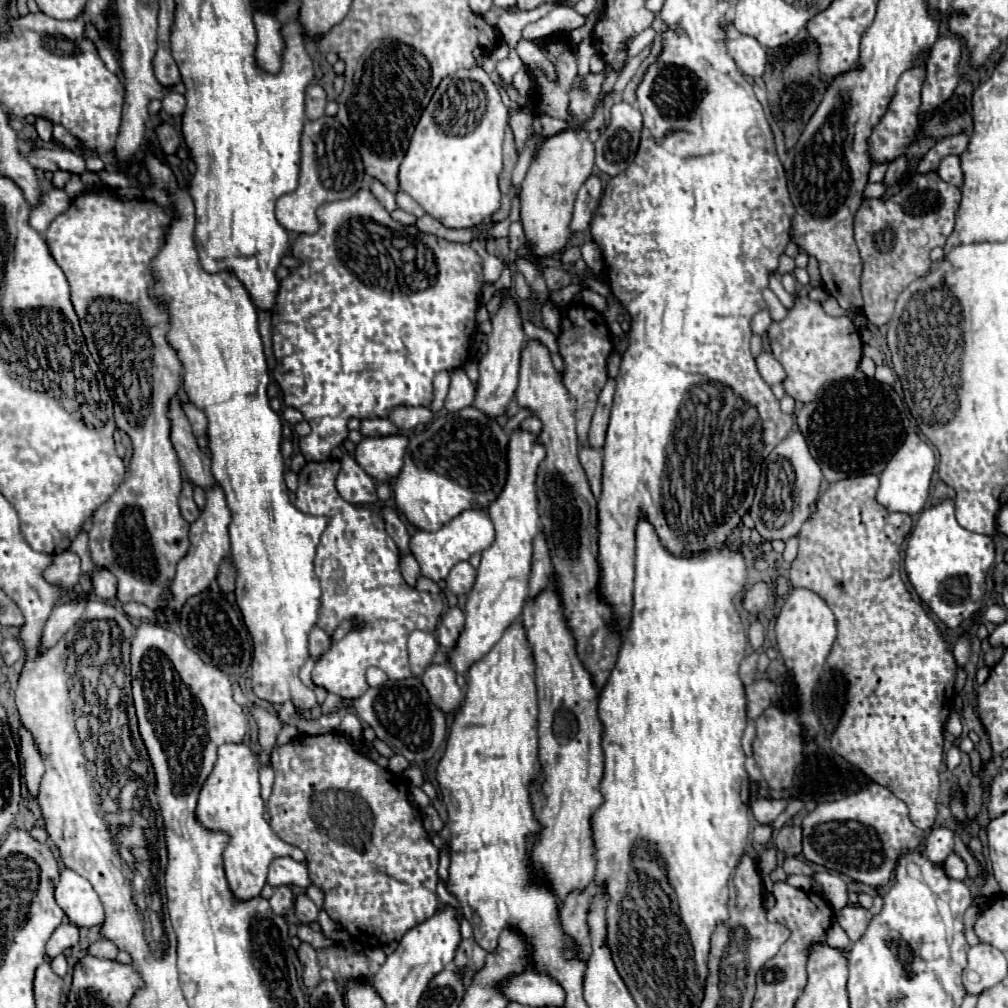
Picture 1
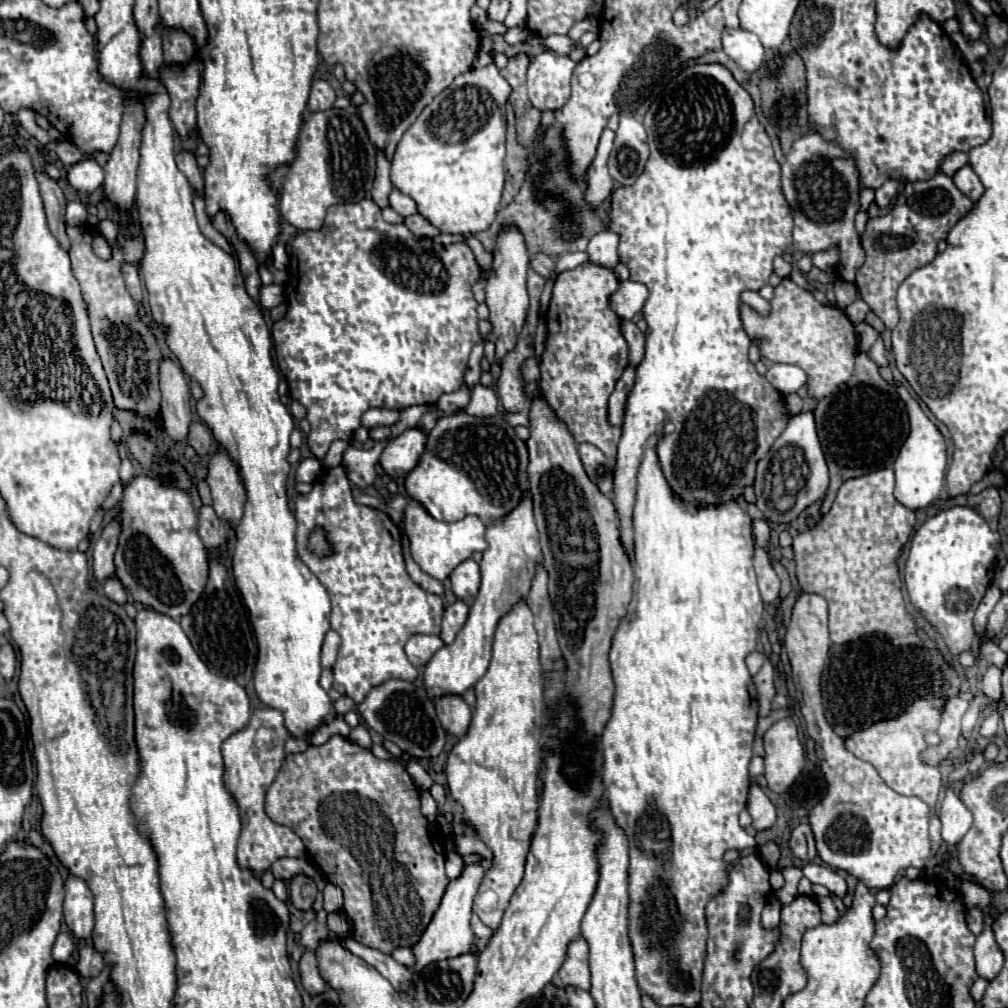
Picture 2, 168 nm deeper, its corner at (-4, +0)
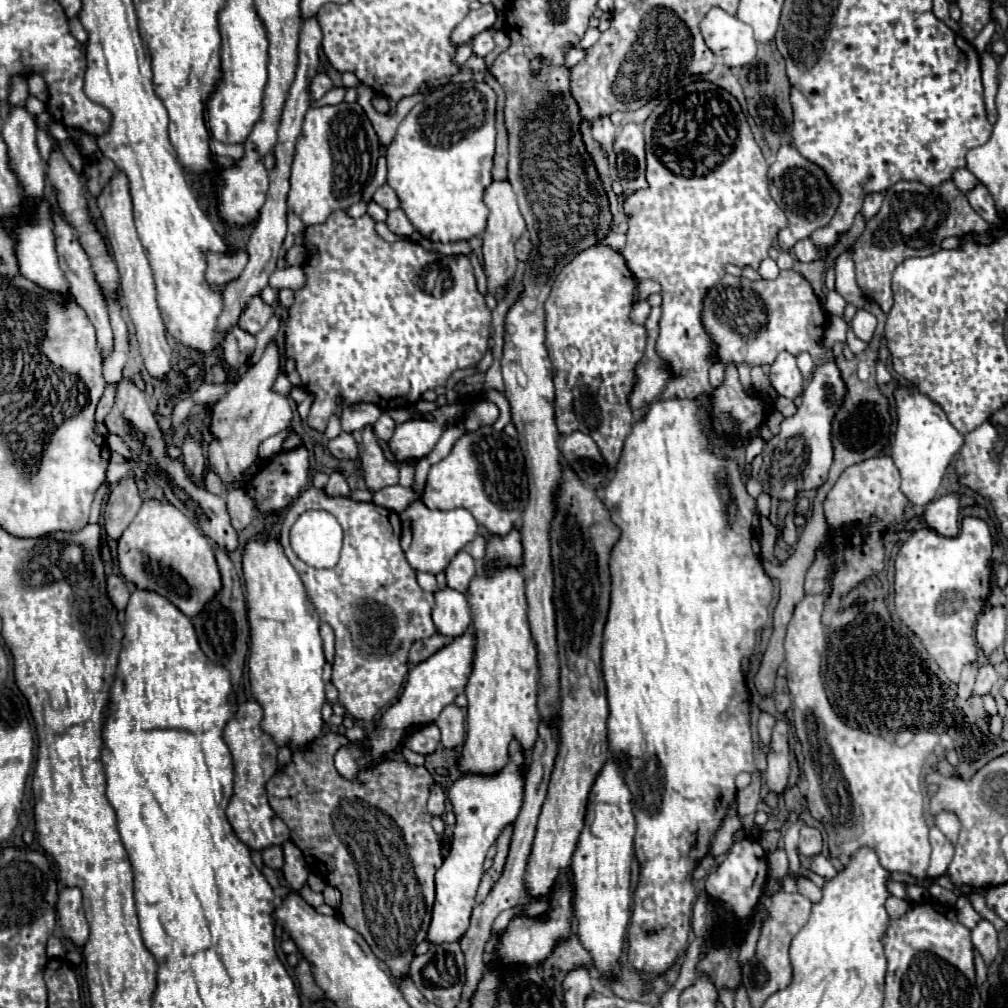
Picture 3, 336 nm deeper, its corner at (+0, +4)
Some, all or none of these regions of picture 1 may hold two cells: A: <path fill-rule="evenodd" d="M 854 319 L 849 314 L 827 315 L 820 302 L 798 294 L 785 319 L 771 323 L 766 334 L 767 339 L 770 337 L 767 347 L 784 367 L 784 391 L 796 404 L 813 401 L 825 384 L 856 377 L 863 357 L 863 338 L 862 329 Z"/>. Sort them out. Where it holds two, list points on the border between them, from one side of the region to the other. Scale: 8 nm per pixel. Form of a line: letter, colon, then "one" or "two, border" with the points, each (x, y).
A: one

